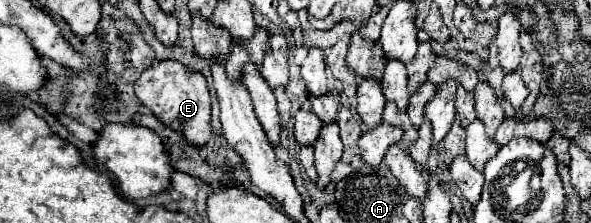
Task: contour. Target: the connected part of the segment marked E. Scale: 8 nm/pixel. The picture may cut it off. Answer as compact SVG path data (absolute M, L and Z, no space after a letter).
M158 61L150 65L134 83L134 91L138 99L152 109L152 113L170 129L184 133L186 141L192 145L202 147L210 141L212 129L208 129L210 123L210 93L206 85L206 77L198 71L192 71L180 61Z

